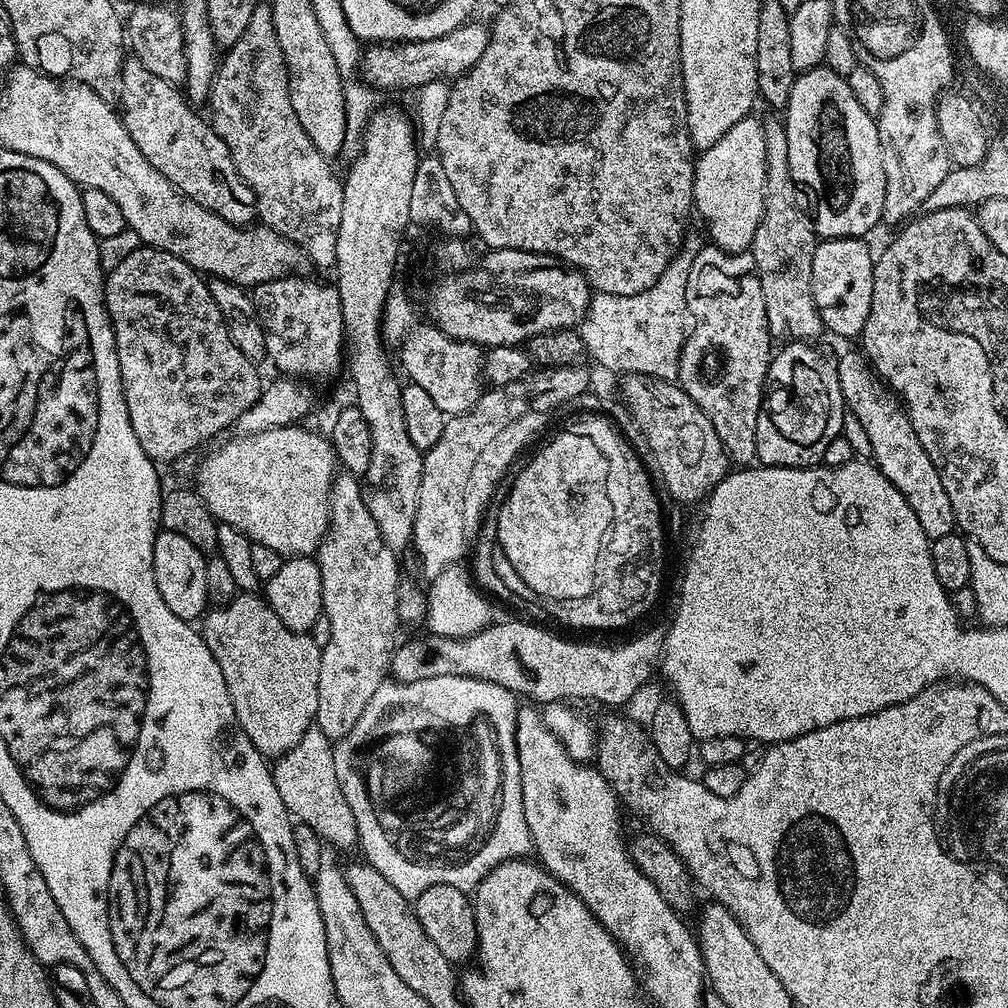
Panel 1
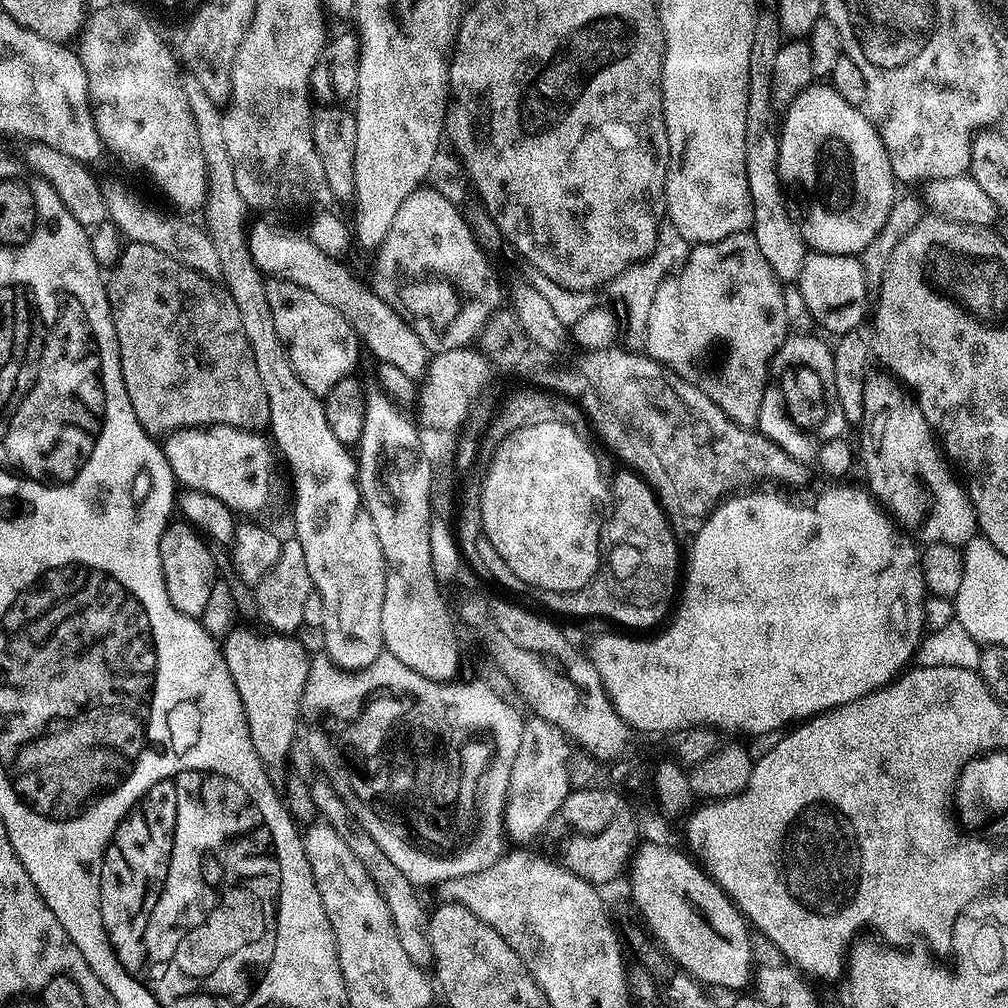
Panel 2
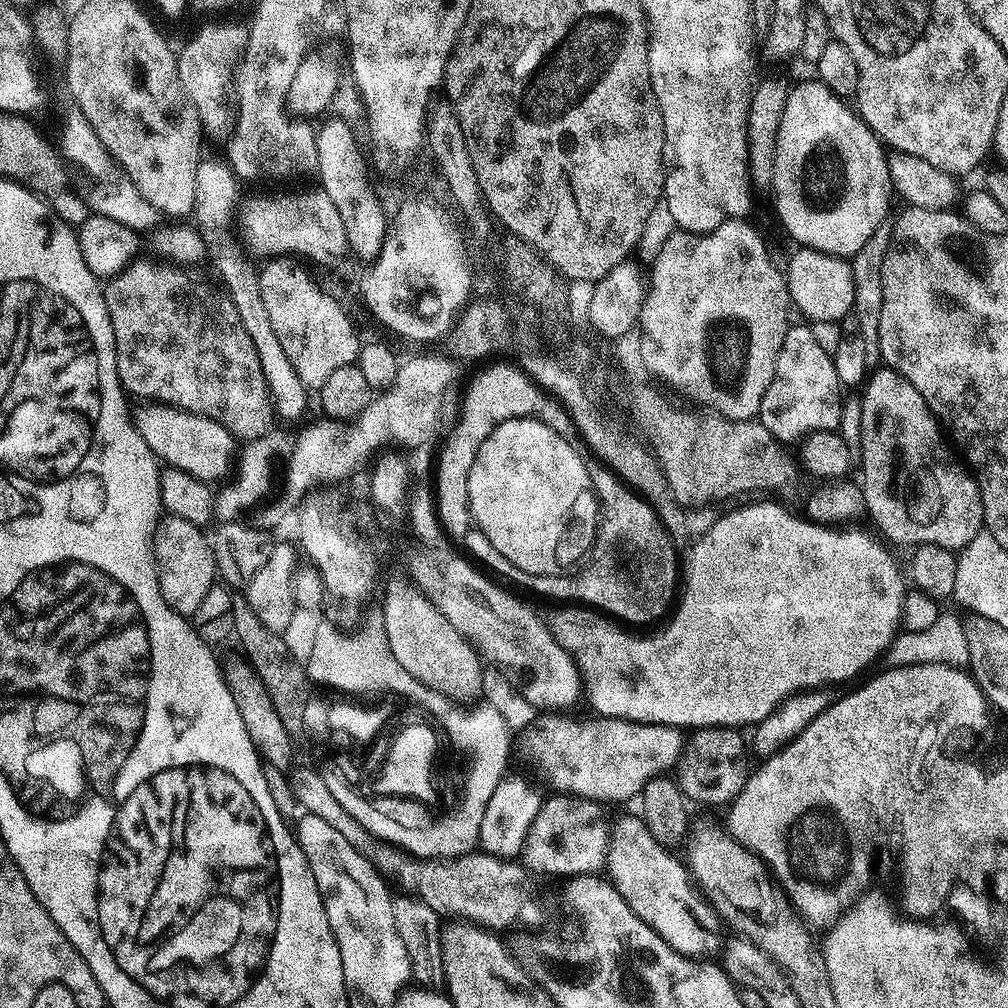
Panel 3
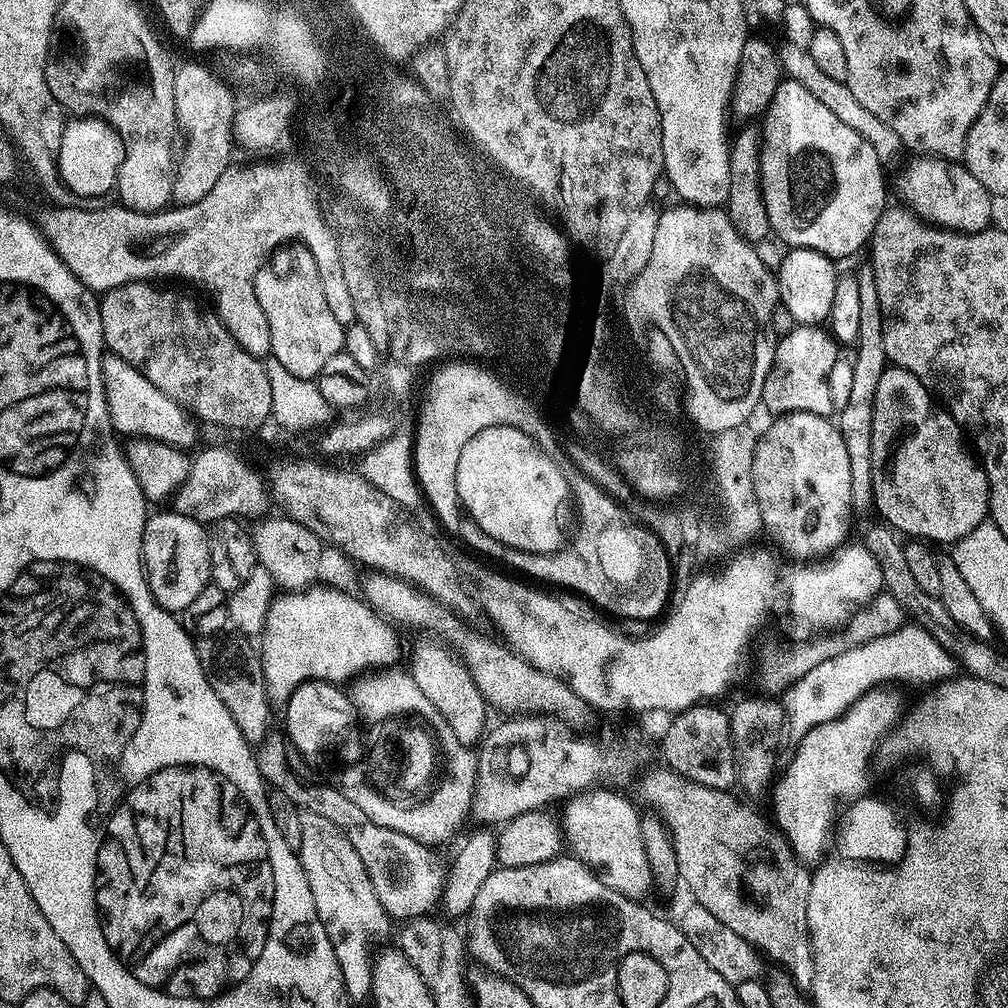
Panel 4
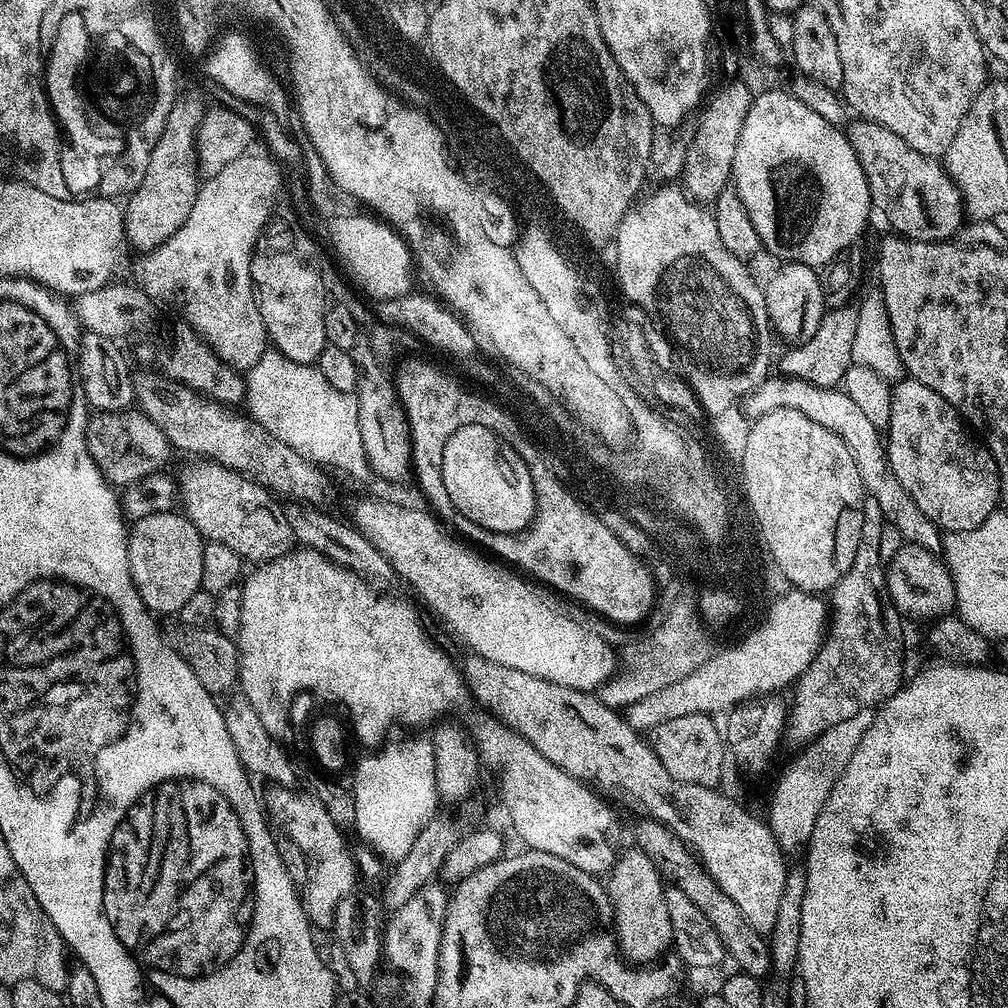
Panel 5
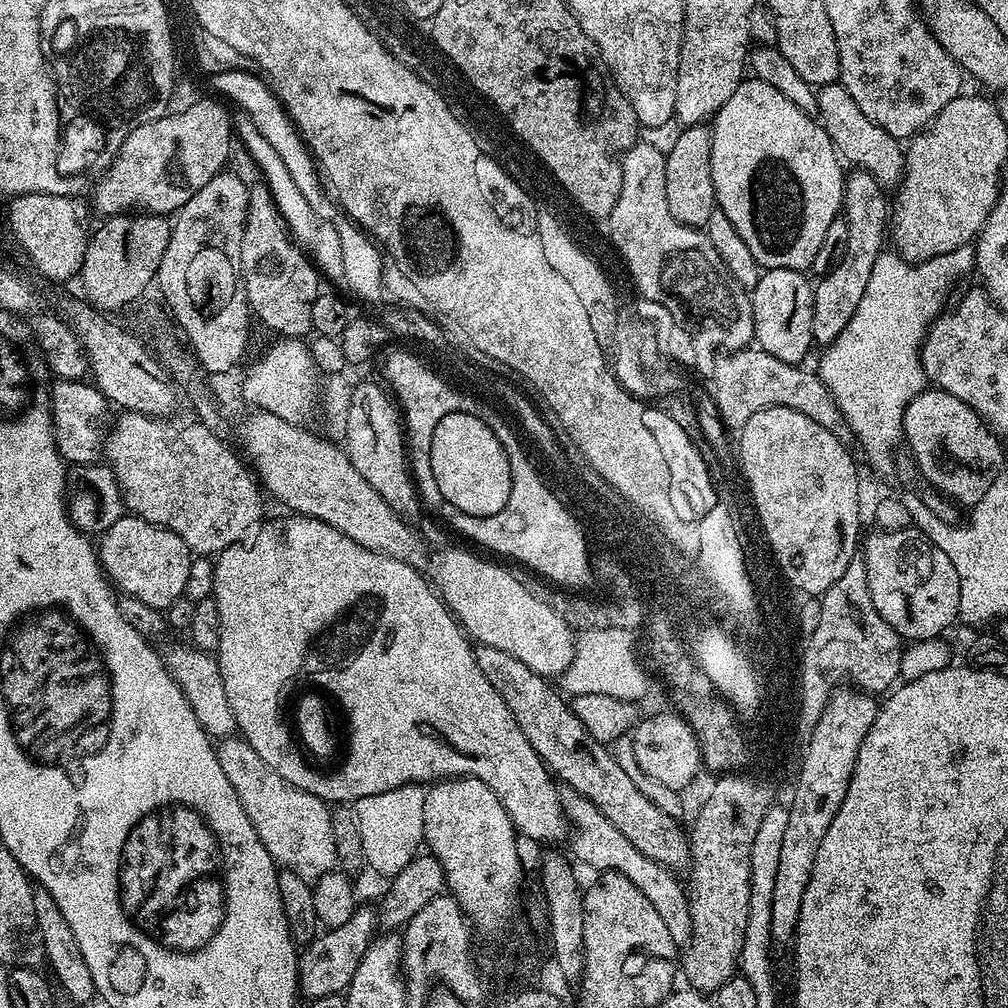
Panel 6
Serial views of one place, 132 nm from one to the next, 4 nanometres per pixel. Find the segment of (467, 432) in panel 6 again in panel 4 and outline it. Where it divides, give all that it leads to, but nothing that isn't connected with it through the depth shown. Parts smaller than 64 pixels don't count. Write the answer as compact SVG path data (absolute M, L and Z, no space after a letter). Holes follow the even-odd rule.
M505 424L490 426L474 434L474 438L462 446L462 454L458 454L456 485L460 507L486 534L506 547L517 548L523 553L558 552L566 544L564 527L568 524L568 512L570 516L570 493L568 479L565 473L560 473L556 463L553 457L547 456L526 434L522 434L522 430Z

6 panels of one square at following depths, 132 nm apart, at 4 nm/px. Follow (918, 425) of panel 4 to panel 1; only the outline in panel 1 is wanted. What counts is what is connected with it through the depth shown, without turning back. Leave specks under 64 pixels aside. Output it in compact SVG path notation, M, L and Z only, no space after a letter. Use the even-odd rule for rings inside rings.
M856 352L839 353L838 386L842 390L844 407L862 422L870 437L871 459L880 473L896 487L898 494L910 502L910 510L918 514L918 522L922 522L922 530L929 541L942 538L956 528L954 506L950 506L946 486L942 486L934 462L930 462L926 450L922 450L922 442L918 442L914 434L914 426L900 397L876 375L867 359Z

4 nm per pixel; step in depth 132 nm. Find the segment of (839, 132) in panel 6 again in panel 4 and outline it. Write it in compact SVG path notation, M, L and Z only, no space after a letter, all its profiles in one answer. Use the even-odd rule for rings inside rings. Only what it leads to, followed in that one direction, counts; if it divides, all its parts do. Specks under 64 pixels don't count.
M923 154L913 155L911 159L896 176L896 192L903 207L925 224L949 231L978 233L991 225L994 198L963 163Z

